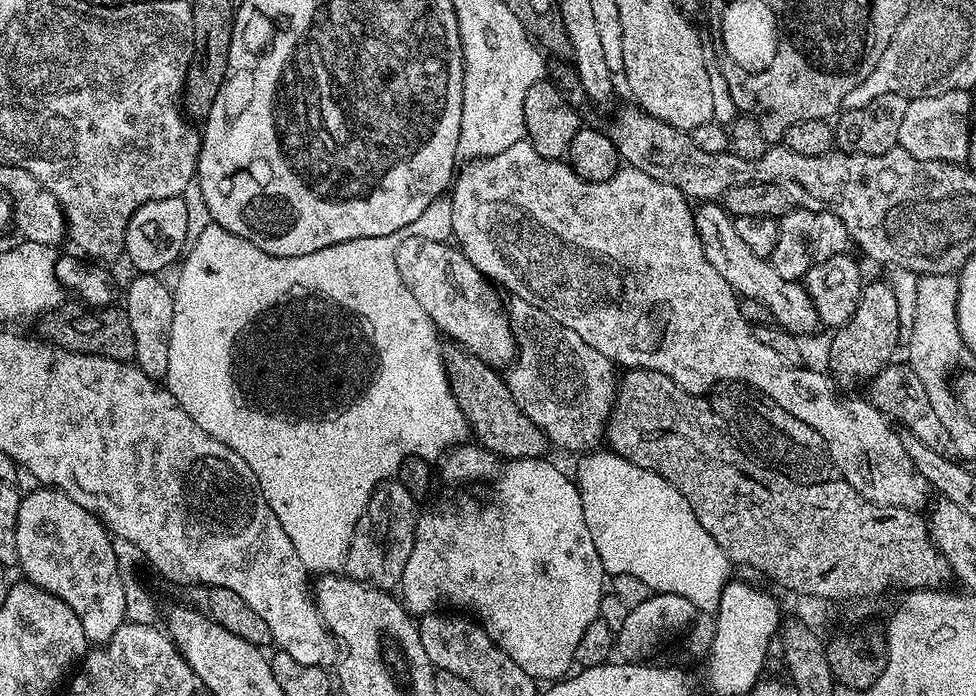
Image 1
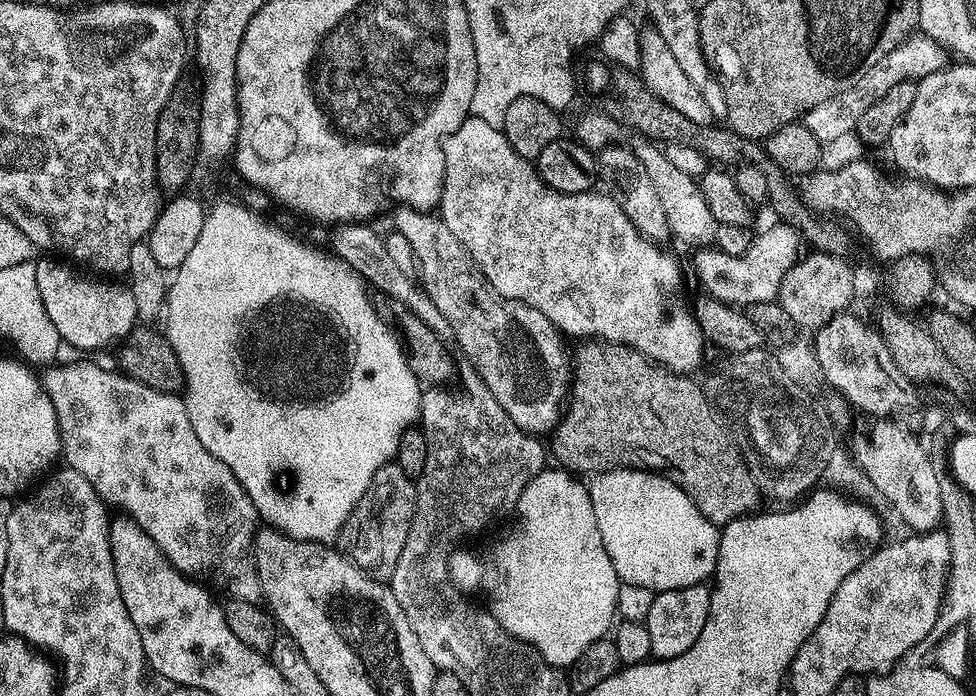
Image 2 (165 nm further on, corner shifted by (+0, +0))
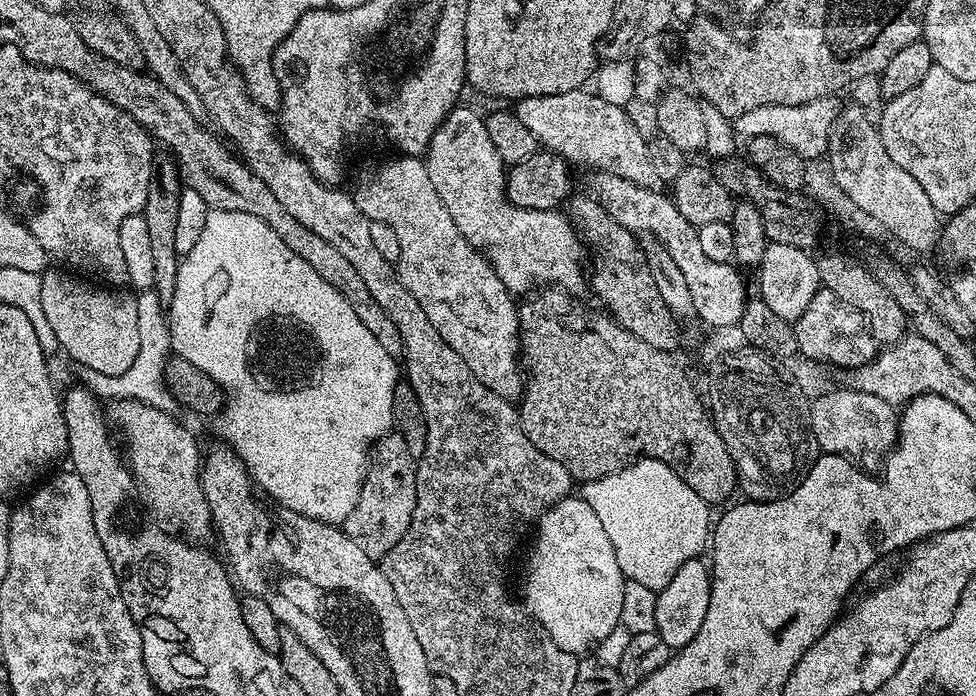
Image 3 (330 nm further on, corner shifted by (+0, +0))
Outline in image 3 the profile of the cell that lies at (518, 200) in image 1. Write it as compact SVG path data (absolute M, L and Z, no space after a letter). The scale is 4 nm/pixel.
M457 106L444 117L438 130L434 130L426 153L426 163L430 182L434 182L438 198L442 198L442 206L450 210L454 226L458 226L464 237L488 257L492 269L498 278L502 278L509 292L528 294L537 286L555 286L566 292L579 293L579 288L586 284L586 268L580 265L586 253L585 241L563 211L555 208L530 210L510 203L506 194L506 165L498 150L494 150L494 142L490 142L484 121L485 117L479 116L474 109Z

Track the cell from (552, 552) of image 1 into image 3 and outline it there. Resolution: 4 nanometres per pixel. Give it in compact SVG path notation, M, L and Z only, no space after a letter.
M569 494L563 500L559 500L553 508L544 511L544 515L540 517L534 528L534 536L536 532L536 541L532 544L532 553L528 556L528 569L524 572L524 600L523 607L528 615L533 616L539 624L550 634L550 638L554 638L554 642L558 642L558 646L562 646L562 650L584 654L587 650L595 649L596 645L602 642L602 638L606 638L606 634L610 634L610 630L614 630L614 626L620 624L620 615L622 614L622 590L624 589L624 575L618 566L618 558L614 554L614 546L610 546L610 538L606 534L606 529L602 527L602 522L598 519L598 514L594 514L594 510L590 510L590 506L579 495Z

